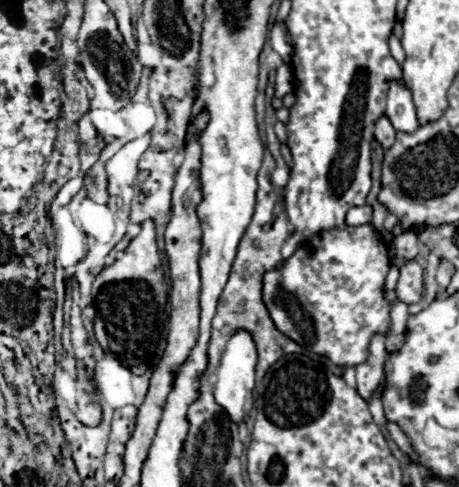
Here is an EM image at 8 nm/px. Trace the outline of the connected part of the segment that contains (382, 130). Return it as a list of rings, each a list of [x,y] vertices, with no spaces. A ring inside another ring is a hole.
[[[382,116],[382,118],[376,122],[376,132],[374,132],[374,136],[376,136],[376,140],[380,142],[380,146],[382,146],[384,150],[388,150],[388,148],[394,144],[394,140],[396,140],[396,130],[392,128],[392,124],[390,124],[390,120],[388,120],[386,116]]]

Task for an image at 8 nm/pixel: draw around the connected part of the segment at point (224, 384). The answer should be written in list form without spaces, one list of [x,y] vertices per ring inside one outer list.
[[[236,332],[226,346],[226,352],[222,356],[220,368],[216,372],[216,388],[214,388],[214,398],[216,402],[224,408],[226,416],[230,418],[230,422],[234,424],[242,424],[250,410],[252,410],[252,388],[254,388],[254,368],[256,368],[256,346],[252,336],[248,336],[248,332]]]

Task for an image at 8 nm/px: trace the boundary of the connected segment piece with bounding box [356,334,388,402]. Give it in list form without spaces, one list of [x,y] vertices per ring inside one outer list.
[[[376,334],[370,342],[370,358],[368,362],[356,366],[356,380],[358,380],[358,394],[368,402],[374,392],[378,392],[384,386],[384,362],[386,362],[386,348],[384,348],[384,336]]]

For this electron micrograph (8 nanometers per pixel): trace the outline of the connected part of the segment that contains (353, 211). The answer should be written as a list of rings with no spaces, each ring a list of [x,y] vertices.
[[[368,204],[350,208],[348,216],[346,216],[346,224],[348,226],[362,226],[362,224],[368,224],[370,220],[372,220],[372,208]]]

